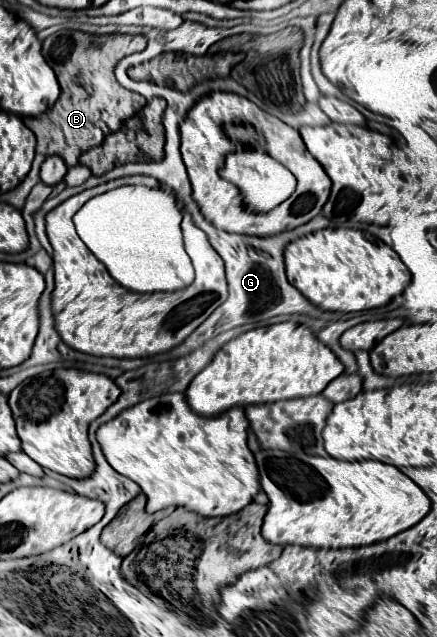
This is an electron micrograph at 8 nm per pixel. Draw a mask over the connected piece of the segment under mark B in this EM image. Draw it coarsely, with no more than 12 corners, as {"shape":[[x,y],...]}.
{"shape":[[57,31],[43,41],[61,95],[21,117],[67,165],[145,97],[113,77],[145,35]]}

